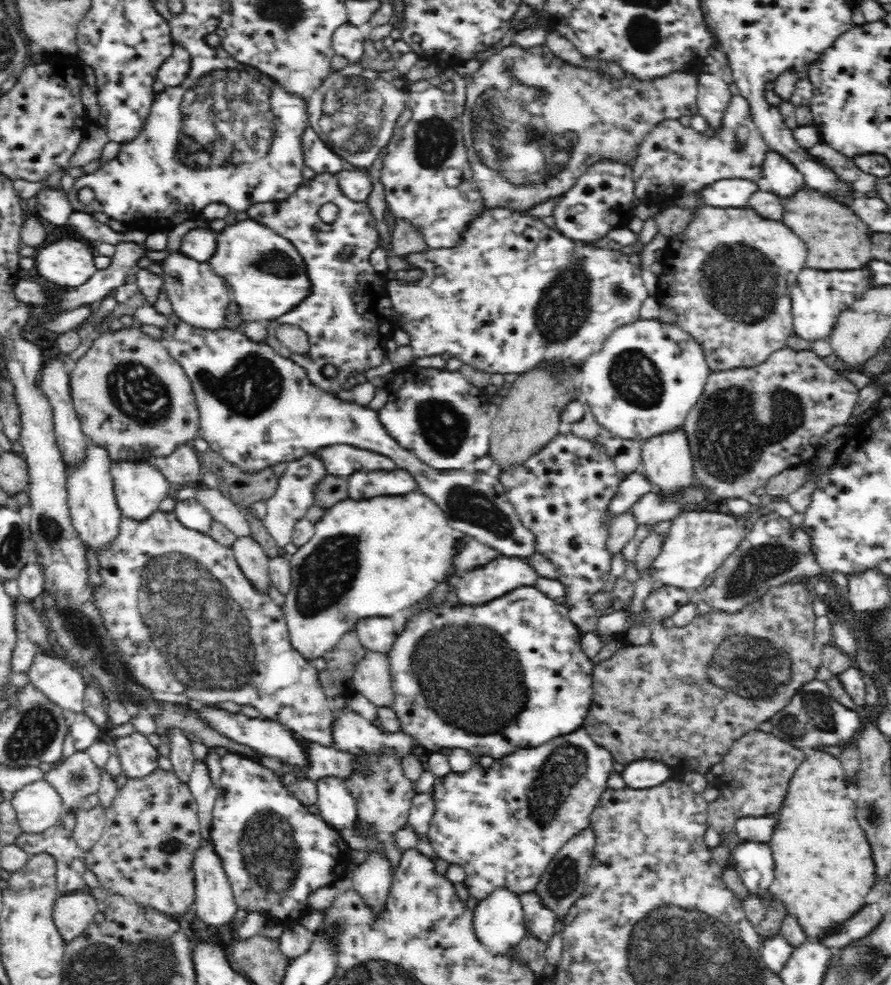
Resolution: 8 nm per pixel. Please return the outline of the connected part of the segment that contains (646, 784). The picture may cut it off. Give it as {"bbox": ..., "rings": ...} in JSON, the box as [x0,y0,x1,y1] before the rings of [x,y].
{"bbox":[621,759,677,790],"rings":[[[644,759],[624,764],[621,776],[627,788],[642,790],[658,786],[677,774],[662,762]]]}

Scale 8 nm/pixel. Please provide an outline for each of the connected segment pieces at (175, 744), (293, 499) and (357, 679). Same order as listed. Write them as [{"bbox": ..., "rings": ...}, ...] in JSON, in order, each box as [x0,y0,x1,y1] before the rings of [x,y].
[{"bbox":[167,730,196,785],"rings":[[[170,730],[167,734],[171,741],[169,758],[174,767],[171,772],[174,773],[180,783],[187,785],[196,760],[192,753],[192,742],[182,730]]]},{"bbox":[263,453,330,550],"rings":[[[310,453],[302,456],[302,458],[290,461],[286,466],[284,474],[279,476],[274,494],[268,500],[264,501],[267,509],[263,523],[266,525],[267,530],[270,531],[270,534],[272,534],[272,537],[276,539],[278,545],[281,546],[282,550],[291,542],[296,521],[305,516],[310,506],[316,505],[316,486],[326,476],[330,475],[330,471],[328,471],[322,455],[320,453]]]},{"bbox":[352,651,396,708],"rings":[[[367,651],[355,666],[352,680],[356,692],[363,694],[378,708],[394,706],[396,693],[392,686],[392,667],[388,653]]]}]

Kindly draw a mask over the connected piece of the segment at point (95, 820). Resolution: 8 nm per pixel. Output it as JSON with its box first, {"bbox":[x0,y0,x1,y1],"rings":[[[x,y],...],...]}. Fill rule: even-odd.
{"bbox":[74,805,107,851],"rings":[[[98,805],[92,810],[82,810],[75,818],[74,838],[77,845],[87,851],[104,833],[107,824],[105,810]]]}

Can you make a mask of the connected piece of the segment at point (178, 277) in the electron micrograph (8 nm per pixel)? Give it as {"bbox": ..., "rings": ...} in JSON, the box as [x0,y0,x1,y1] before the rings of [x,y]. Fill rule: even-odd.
{"bbox":[161,251,233,331],"rings":[[[178,251],[170,253],[161,263],[161,266],[163,269],[163,287],[172,304],[174,314],[184,322],[198,329],[210,331],[226,329],[226,324],[230,322],[230,314],[228,313],[233,310],[233,292],[229,289],[226,281],[221,276],[218,276],[208,263],[197,262]]]}

